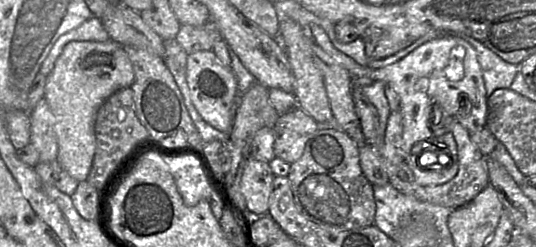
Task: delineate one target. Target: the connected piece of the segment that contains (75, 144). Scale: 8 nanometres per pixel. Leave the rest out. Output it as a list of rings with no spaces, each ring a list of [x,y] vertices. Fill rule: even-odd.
[[[71,41],[58,57],[47,78],[45,99],[54,116],[57,162],[76,181],[87,180],[95,154],[95,116],[100,106],[115,92],[131,87],[135,73],[123,45],[105,42]]]

